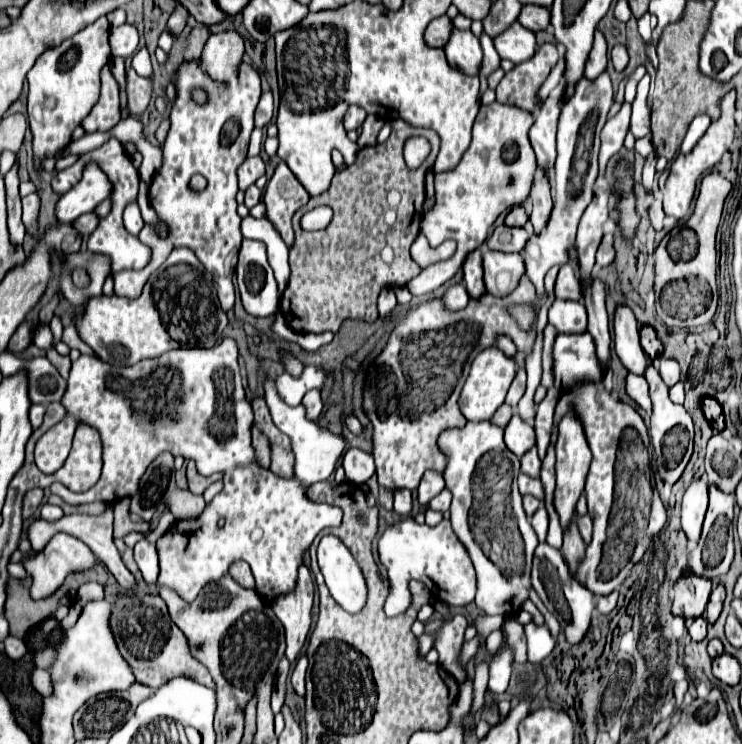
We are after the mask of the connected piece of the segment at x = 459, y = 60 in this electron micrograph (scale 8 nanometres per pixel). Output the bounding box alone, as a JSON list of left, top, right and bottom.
[443,27,483,75]

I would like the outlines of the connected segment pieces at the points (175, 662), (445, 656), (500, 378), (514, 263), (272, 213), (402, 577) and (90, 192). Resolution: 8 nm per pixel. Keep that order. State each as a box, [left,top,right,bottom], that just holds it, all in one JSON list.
[[109,593,201,689],[433,615,467,683],[459,347,515,421],[483,253,525,297],[263,161,309,247],[377,517,475,615],[55,161,109,223]]

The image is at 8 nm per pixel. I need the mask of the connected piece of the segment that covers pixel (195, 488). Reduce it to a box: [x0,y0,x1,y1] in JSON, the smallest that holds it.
[187,461,219,495]

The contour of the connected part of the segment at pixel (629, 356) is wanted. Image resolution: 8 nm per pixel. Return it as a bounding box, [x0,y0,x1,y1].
[613,305,649,375]

